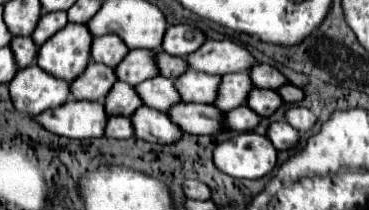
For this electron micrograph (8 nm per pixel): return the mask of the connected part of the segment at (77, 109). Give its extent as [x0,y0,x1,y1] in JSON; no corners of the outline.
[33,98,107,140]

